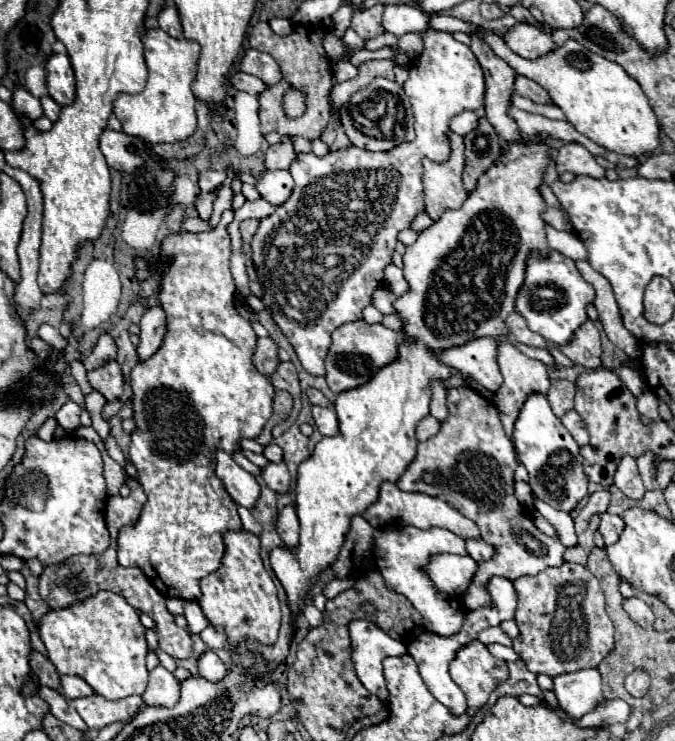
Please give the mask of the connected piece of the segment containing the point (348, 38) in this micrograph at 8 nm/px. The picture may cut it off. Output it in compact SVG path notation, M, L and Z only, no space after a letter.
M348 28L342 37L342 42L344 42L344 44L347 45L353 52L356 52L364 47L365 40L358 36L352 28Z

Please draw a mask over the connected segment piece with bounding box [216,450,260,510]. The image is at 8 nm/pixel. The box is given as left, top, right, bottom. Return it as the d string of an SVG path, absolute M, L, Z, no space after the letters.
M218 450L216 454L216 474L222 478L224 486L228 488L230 496L236 500L236 504L254 510L256 502L260 498L260 484L252 474L248 474L244 468L240 468L230 454Z

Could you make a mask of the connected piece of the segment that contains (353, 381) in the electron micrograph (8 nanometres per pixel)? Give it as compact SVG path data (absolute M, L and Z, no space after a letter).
M364 320L348 322L332 334L332 346L326 358L326 380L334 394L364 386L380 368L392 364L398 356L398 346L408 340L404 332L388 330L382 324L368 324Z

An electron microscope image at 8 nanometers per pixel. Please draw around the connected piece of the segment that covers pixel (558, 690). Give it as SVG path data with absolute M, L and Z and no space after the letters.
M596 668L556 676L554 694L570 718L582 718L602 702L602 678Z

